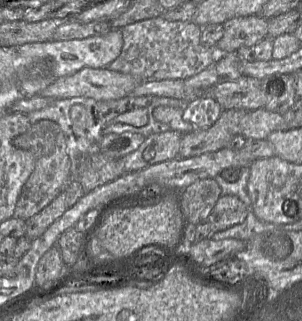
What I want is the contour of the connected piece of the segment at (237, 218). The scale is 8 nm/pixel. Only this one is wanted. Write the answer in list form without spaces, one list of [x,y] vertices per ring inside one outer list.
[[[221,195],[207,221],[211,226],[211,233],[215,233],[241,224],[246,217],[247,208],[238,197],[234,195]]]

